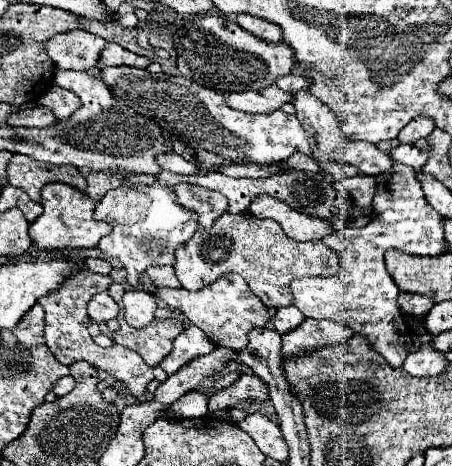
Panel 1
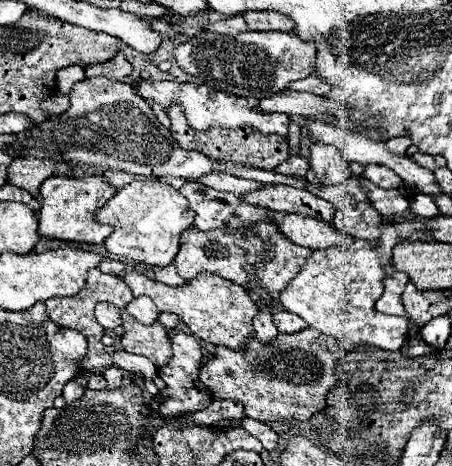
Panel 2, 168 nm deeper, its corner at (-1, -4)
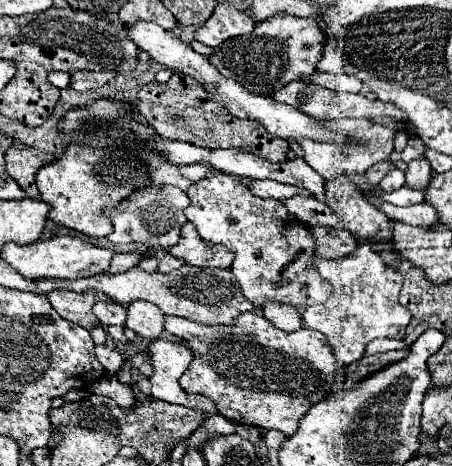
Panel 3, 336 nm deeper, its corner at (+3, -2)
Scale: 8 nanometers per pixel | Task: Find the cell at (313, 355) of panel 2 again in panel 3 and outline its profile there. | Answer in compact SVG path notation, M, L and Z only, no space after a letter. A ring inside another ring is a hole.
M243 312L231 326L207 326L167 316L165 330L187 342L195 356L179 378L181 388L189 394L211 398L219 414L237 424L295 434L307 410L329 396L341 370L323 334L309 328L295 332L277 330L259 312Z

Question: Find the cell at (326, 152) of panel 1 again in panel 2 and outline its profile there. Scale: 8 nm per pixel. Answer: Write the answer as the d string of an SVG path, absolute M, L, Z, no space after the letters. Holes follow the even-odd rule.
M311 144L311 156L309 156L311 170L323 184L343 184L349 176L349 164L343 160L343 154L329 144Z

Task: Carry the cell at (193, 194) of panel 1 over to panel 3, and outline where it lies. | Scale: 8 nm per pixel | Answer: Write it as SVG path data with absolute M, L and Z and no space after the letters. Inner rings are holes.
M225 172L191 184L187 196L191 200L185 208L187 220L197 226L203 240L223 244L237 256L231 270L257 310L271 300L291 306L323 304L335 292L315 270L315 238L309 226L299 222L283 202L251 194L247 184Z

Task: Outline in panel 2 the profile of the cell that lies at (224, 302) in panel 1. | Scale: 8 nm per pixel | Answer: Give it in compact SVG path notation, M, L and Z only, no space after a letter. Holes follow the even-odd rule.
M131 270L123 276L125 284L131 288L133 296L149 296L159 312L173 312L177 314L191 334L199 340L211 342L215 346L227 346L231 350L243 350L245 344L253 338L253 318L259 312L259 306L251 300L249 292L243 290L239 284L225 280L217 274L203 272L193 282L185 282L183 286L171 288L167 284L159 284L157 280L147 278L145 274Z

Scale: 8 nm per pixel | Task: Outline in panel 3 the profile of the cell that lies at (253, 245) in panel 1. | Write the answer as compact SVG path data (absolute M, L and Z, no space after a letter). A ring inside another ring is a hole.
M187 222L181 228L179 242L175 246L171 246L167 252L177 258L183 258L187 264L199 266L199 268L203 268L203 266L229 268L233 264L233 254L225 246L199 238L199 234L191 222Z

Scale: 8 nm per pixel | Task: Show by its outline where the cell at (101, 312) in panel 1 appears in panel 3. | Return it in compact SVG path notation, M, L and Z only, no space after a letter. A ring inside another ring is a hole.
M95 302L93 314L95 314L95 316L101 320L101 324L105 324L105 326L113 326L113 324L123 326L123 324L125 324L125 318L127 318L125 308L119 306L119 304L115 304L115 302Z

